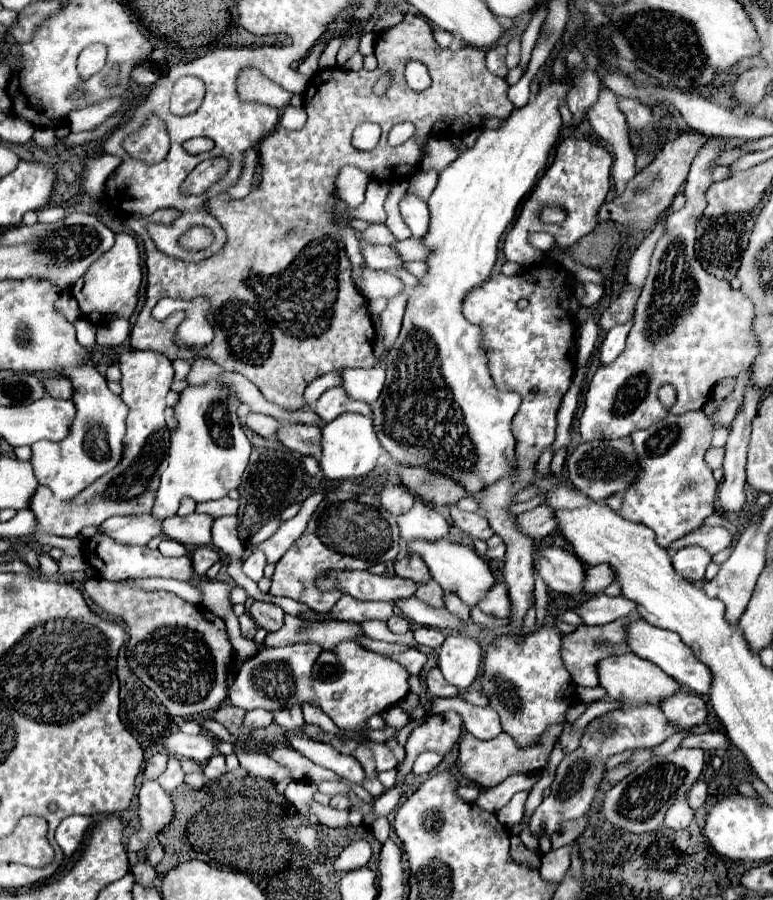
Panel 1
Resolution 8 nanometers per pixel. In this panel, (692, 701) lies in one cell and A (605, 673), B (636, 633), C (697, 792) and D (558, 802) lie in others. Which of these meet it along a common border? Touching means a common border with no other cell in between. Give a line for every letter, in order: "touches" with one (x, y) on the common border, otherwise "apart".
A: touches (670, 695)
B: touches (693, 691)
C: apart
D: touches (669, 718)

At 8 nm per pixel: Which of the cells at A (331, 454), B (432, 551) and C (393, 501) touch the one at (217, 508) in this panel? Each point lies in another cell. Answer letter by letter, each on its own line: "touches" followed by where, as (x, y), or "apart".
A: apart
B: apart
C: apart

